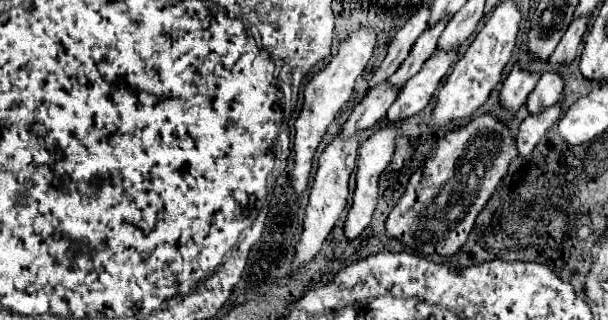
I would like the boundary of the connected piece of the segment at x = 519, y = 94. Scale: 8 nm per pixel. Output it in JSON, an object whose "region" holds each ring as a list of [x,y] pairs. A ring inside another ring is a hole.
{"region":[[[513,66],[499,94],[499,104],[503,106],[503,110],[515,116],[517,110],[527,102],[527,96],[533,92],[537,80],[539,80],[539,74],[529,74],[519,66]]]}

